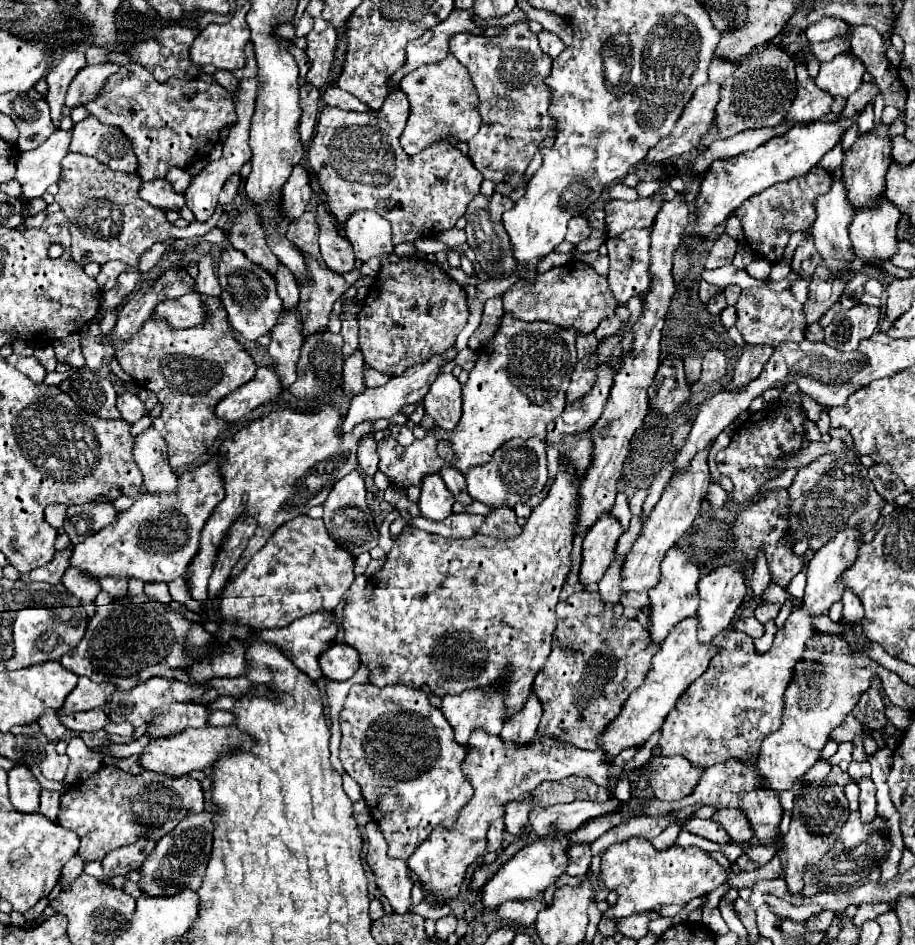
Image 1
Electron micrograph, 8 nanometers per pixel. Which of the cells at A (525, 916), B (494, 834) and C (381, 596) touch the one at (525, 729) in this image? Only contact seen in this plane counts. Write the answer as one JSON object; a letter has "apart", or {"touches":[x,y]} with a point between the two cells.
{"A":"apart","B":"apart","C":{"touches":[521,708]}}

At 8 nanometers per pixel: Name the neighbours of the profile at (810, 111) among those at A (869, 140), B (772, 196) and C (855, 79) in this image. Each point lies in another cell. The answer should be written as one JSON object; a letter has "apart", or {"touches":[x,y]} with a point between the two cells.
{"A":"apart","B":"apart","C":{"touches":[822,89]}}

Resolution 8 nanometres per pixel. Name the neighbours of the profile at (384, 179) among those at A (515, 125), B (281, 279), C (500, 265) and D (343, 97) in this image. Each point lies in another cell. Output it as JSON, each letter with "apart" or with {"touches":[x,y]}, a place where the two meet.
{"A":{"touches":[475,167]},"B":"apart","C":{"touches":[468,203]},"D":{"touches":[346,109]}}

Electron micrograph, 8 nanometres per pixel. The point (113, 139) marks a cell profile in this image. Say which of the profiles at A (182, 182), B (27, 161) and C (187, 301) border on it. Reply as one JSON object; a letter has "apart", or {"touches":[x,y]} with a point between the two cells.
{"A":"apart","B":{"touches":[70,141]},"C":"apart"}

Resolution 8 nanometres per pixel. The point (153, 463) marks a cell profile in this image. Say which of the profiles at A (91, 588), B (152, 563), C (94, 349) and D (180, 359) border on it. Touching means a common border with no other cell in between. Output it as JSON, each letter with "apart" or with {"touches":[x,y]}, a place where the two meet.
{"A":"apart","B":{"touches":[164,492]},"C":"apart","D":{"touches":[166,445]}}

